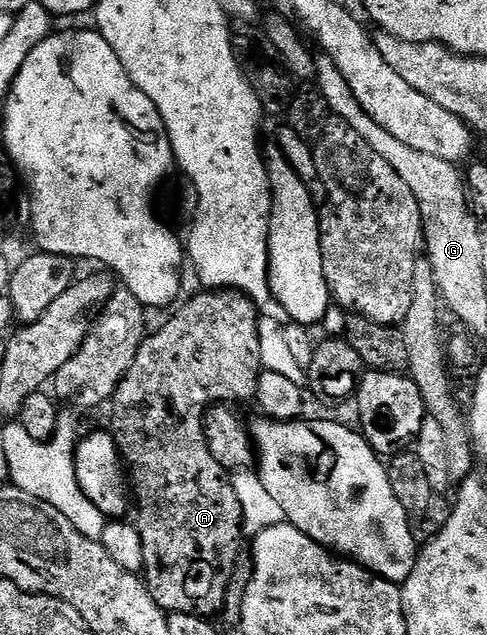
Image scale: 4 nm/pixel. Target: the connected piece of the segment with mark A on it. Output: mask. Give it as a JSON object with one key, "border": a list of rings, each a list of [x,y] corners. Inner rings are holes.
{"border":[[[204,289],[201,292],[201,295],[196,295],[193,299],[186,300],[187,298],[185,298],[171,312],[173,315],[153,335],[152,332],[145,334],[142,345],[138,349],[138,357],[134,357],[134,365],[130,365],[126,377],[122,377],[118,389],[111,397],[112,424],[110,424],[110,430],[120,450],[120,457],[124,461],[126,475],[130,480],[130,491],[134,496],[134,515],[136,511],[134,526],[141,537],[142,557],[144,558],[142,578],[148,584],[150,597],[154,597],[154,601],[166,613],[186,613],[187,615],[213,617],[212,615],[218,614],[217,616],[219,616],[225,610],[224,598],[232,580],[234,565],[238,561],[238,553],[242,550],[240,539],[245,538],[245,533],[244,522],[242,521],[242,505],[238,505],[238,493],[234,493],[234,485],[229,472],[225,471],[222,465],[218,465],[218,461],[214,461],[214,457],[210,457],[210,449],[206,449],[204,413],[213,405],[236,405],[232,403],[244,403],[247,399],[248,402],[255,400],[262,370],[260,362],[261,316],[256,315],[258,307],[257,304],[252,302],[252,298],[240,291]]]}

